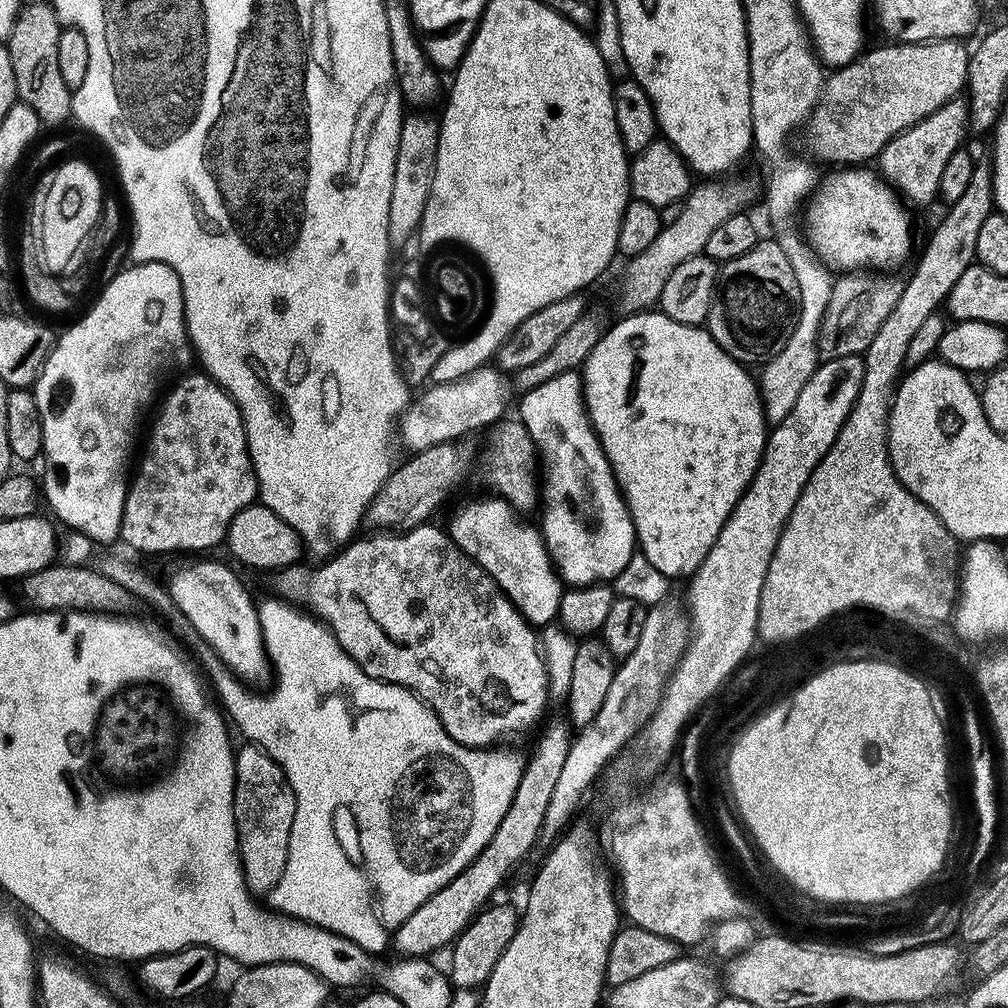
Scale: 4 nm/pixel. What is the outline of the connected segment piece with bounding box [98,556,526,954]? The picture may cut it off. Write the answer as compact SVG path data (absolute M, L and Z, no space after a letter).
M118 556L104 559L102 564L99 564L98 570L116 584L126 588L137 600L146 601L150 607L162 614L181 640L192 650L191 655L209 685L214 687L220 683L216 688L217 694L220 695L218 704L230 721L231 727L235 731L237 728L245 736L243 739L247 743L261 748L266 754L270 754L270 758L274 758L274 762L278 762L278 766L282 766L290 784L290 790L294 790L296 809L294 810L294 826L290 826L290 850L286 858L286 870L282 870L282 878L278 878L278 886L274 886L270 894L270 900L278 911L285 912L288 916L296 916L292 918L324 928L327 932L336 932L337 935L344 936L368 952L380 954L384 947L386 949L389 947L398 926L402 926L402 922L406 922L406 918L410 918L410 914L414 914L414 910L418 910L418 906L422 906L426 898L442 890L442 886L449 884L463 868L468 867L473 858L484 849L486 842L494 838L494 830L498 830L498 822L506 818L506 810L510 810L510 802L514 802L514 790L518 790L518 782L522 778L526 763L523 755L520 757L516 752L496 752L500 750L492 748L467 748L454 742L454 738L446 734L442 722L424 701L419 700L415 694L402 686L387 684L384 680L375 680L373 676L367 676L332 637L332 631L328 625L321 624L315 616L301 610L297 605L279 598L264 601L261 599L258 604L264 648L268 652L268 662L274 673L272 693L269 696L259 696L256 693L259 691L253 690L243 682L237 682L236 675L218 657L217 651L198 634L198 630L191 625L190 618L178 609L178 604L174 602L173 596L169 594L167 587L161 581L159 583L142 569L132 566Z

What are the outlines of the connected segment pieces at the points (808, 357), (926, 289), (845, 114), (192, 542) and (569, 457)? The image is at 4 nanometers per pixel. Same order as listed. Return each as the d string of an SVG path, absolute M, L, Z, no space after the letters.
M796 232L779 233L778 239L782 250L786 250L786 258L790 258L790 266L794 270L794 278L798 278L800 291L800 315L796 318L796 328L788 341L774 359L763 365L764 373L758 376L760 401L764 407L764 416L769 425L775 426L794 410L794 402L798 402L798 394L802 394L802 386L810 382L814 370L818 367L818 349L816 339L820 336L820 323L826 310L826 302L830 302L830 290L834 276L829 269L820 263L820 259L806 243L805 237Z
M980 158L975 161L966 191L956 202L947 205L946 211L948 213L937 222L910 280L905 281L897 305L863 353L864 372L859 396L894 395L900 370L903 371L905 367L904 360L910 339L914 338L915 331L926 322L930 314L937 312L947 301L950 290L954 290L954 282L958 282L958 278L962 278L962 274L966 274L966 270L975 261L982 222L994 215L991 159Z
M961 41L885 45L885 48L869 47L825 79L820 101L806 121L808 148L813 157L833 160L836 166L867 165L879 157L890 138L922 122L922 118L934 114L934 110L946 106L946 102L957 99L965 91L970 52L963 48Z
M199 375L182 377L169 392L167 389L163 393L164 405L155 409L156 421L148 436L140 469L137 472L135 469L128 485L120 527L120 540L136 552L207 553L204 552L207 548L225 543L234 514L257 499L256 471L248 453L240 407L211 376Z
M581 373L558 374L558 378L550 378L550 382L534 386L534 390L523 393L519 399L518 419L526 426L530 438L536 444L538 460L542 465L542 535L548 555L552 557L552 565L556 568L556 575L568 586L612 582L637 551L636 531L624 504L624 496L620 493L620 485L616 482L616 475L612 473L604 447L592 429L588 411L584 409Z

